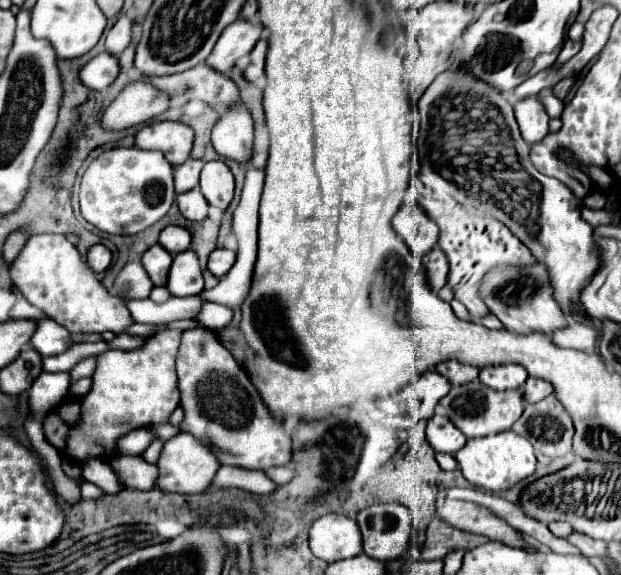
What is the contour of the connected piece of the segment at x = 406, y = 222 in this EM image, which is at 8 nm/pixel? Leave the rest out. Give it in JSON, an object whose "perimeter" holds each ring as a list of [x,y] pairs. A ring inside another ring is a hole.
{"perimeter":[[[404,204],[392,218],[392,228],[406,240],[406,244],[418,258],[426,256],[436,246],[436,224],[418,204]]]}

